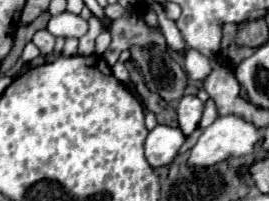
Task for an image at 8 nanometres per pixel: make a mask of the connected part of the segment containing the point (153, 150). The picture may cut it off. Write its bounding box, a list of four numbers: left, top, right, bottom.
[145,126,185,168]

